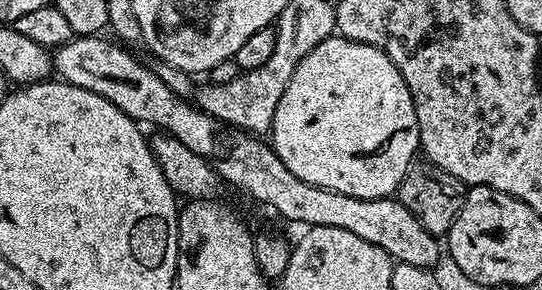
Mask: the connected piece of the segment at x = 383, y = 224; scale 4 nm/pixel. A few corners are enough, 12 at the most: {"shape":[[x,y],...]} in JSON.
{"shape":[[116,39],[52,53],[64,83],[179,138],[300,226],[339,226],[397,264],[443,256],[396,198],[311,186],[272,143],[176,96]]}

